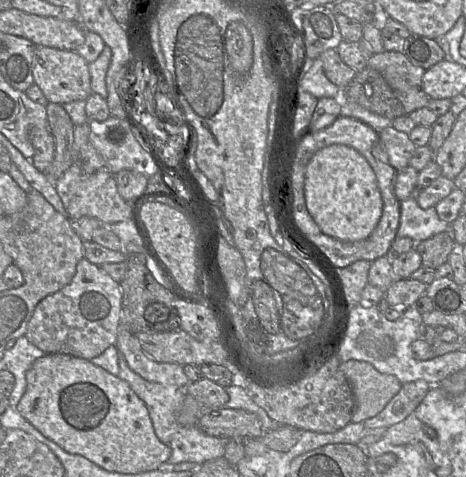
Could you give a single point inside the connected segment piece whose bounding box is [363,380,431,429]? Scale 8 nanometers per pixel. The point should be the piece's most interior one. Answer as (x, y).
(411, 394)

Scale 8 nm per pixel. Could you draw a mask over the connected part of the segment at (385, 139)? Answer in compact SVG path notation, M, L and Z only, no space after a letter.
M388 126L379 132L379 140L374 145L372 153L376 160L391 165L396 171L409 166L409 161L416 145L407 133Z

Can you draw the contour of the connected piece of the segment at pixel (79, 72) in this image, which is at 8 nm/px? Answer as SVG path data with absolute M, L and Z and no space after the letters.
M36 46L33 81L40 88L49 103L63 105L74 101L86 101L92 94L89 63L76 51Z

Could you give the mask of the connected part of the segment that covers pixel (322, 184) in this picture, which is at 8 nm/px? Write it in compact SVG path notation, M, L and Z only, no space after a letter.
M332 144L314 154L306 167L306 208L321 232L345 242L366 239L382 215L382 197L373 169L354 148Z

